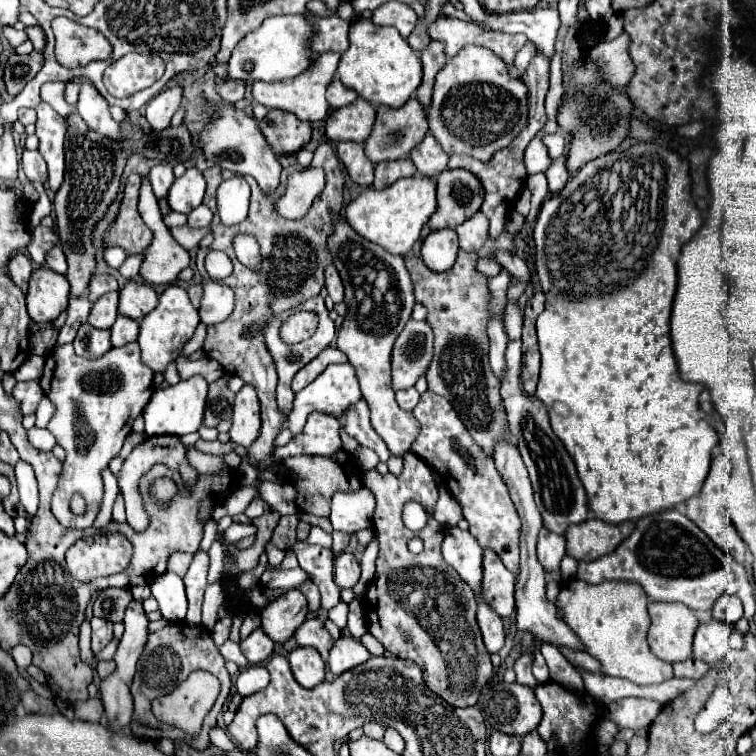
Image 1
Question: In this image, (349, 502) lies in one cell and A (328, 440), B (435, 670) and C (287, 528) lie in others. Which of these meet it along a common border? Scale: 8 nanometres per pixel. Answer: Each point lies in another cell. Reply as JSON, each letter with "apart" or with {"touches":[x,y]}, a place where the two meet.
{"A":"apart","B":{"touches":[375,503]},"C":"apart"}

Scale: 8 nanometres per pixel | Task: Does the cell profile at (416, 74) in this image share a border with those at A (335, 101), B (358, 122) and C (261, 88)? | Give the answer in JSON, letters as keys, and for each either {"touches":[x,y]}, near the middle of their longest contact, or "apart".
{"A":{"touches":[346,85]},"B":{"touches":[367,100]},"C":{"touches":[337,64]}}

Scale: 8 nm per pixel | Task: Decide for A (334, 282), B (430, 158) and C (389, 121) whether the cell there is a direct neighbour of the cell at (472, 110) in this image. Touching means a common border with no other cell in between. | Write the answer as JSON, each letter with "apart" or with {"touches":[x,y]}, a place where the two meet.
{"A":"apart","B":{"touches":[439,143]},"C":{"touches":[426,119]}}

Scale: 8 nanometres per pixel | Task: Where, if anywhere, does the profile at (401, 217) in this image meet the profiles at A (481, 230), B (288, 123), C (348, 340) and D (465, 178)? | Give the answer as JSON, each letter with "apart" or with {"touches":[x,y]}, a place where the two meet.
{"A":"apart","B":"apart","C":{"touches":[368,239]},"D":{"touches":[436,200]}}

